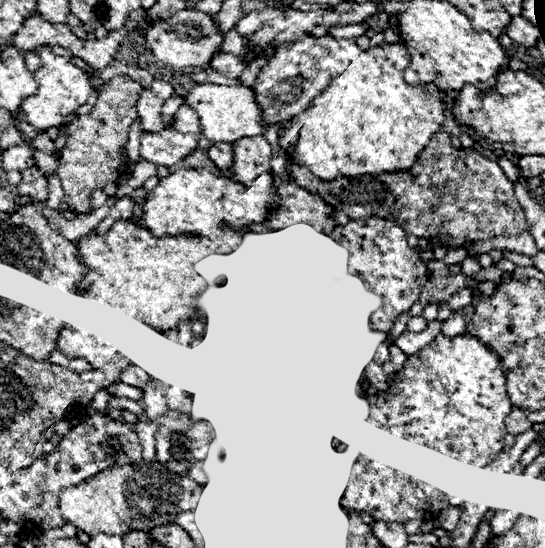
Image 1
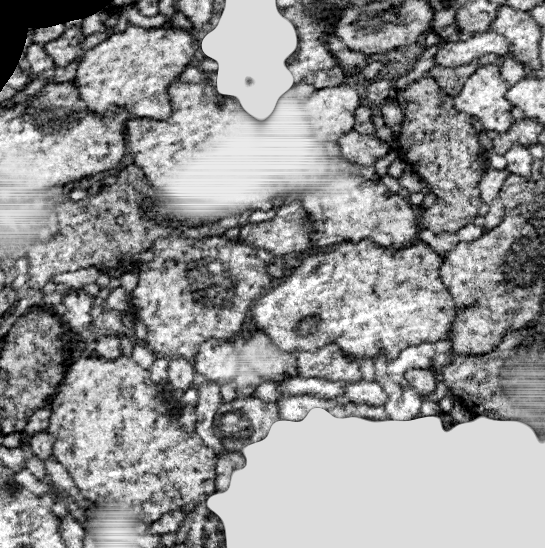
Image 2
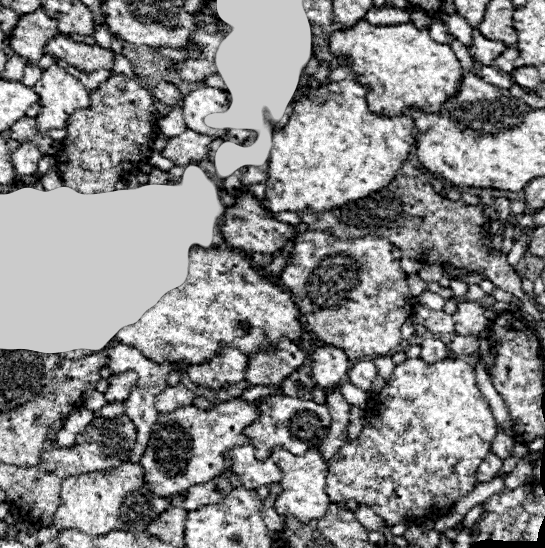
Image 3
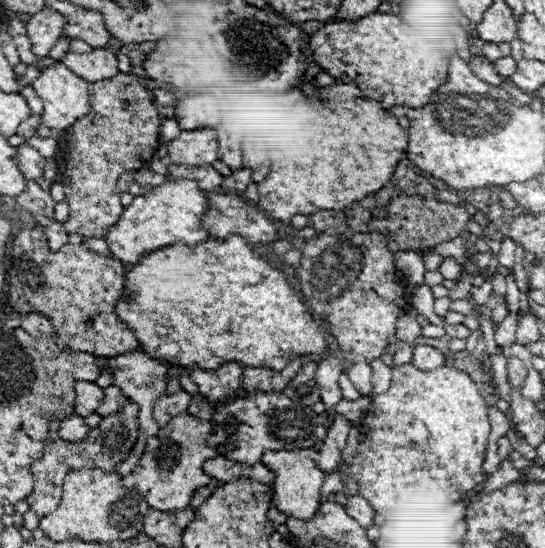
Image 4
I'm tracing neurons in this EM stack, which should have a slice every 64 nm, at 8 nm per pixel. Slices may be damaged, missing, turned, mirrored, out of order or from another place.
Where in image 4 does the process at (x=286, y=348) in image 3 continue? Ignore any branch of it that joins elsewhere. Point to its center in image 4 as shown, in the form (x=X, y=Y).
(x=256, y=380)

